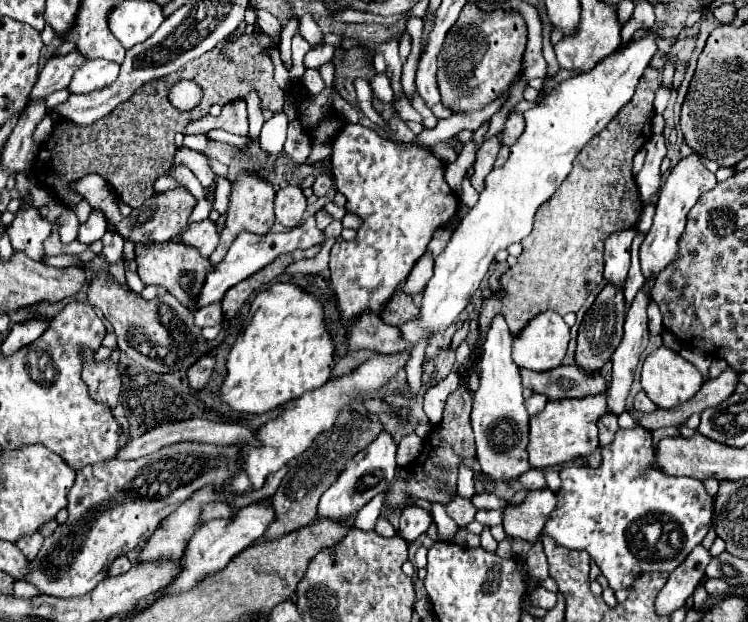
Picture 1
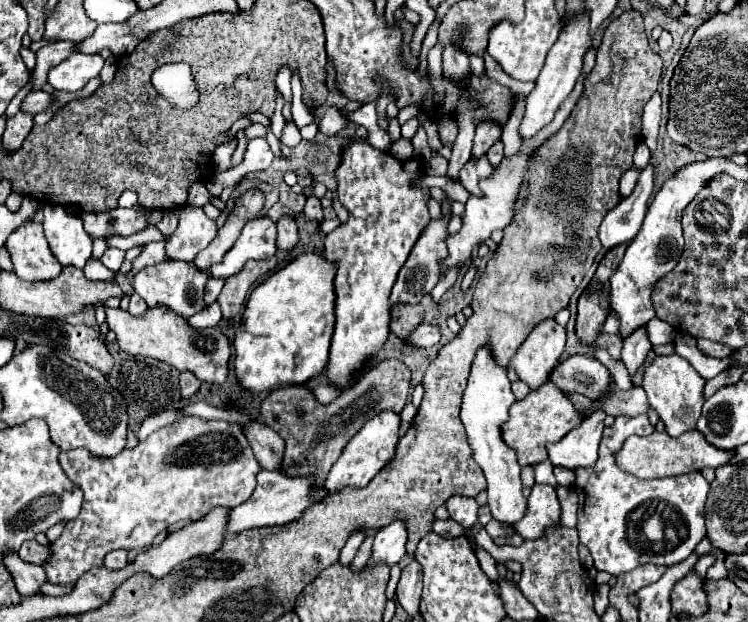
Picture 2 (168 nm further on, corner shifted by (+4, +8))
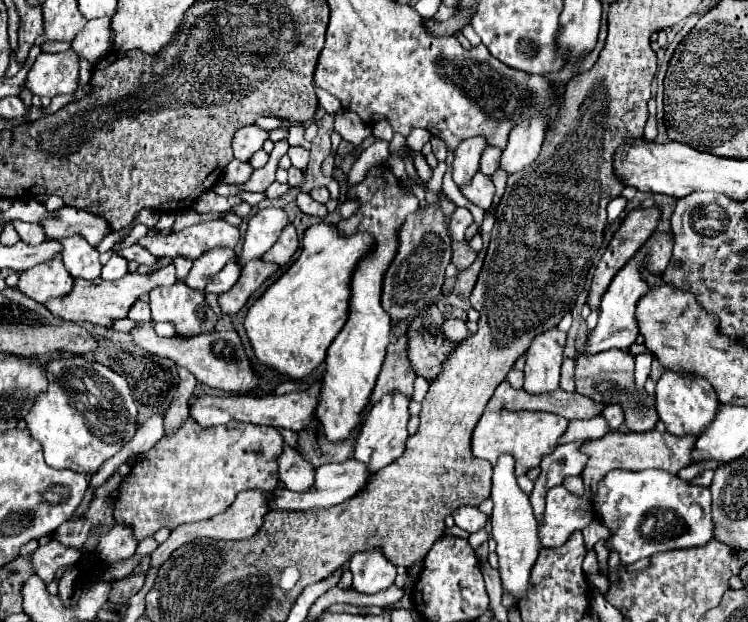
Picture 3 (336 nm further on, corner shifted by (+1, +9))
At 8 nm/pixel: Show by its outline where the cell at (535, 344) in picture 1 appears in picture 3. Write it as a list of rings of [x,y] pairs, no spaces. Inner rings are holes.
[[[550,328],[534,338],[526,352],[524,390],[530,394],[544,394],[558,388],[562,354],[566,346],[566,332]]]

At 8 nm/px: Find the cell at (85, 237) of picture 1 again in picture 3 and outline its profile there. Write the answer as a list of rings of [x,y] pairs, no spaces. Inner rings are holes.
[[[80,234],[60,238],[62,244],[62,262],[72,278],[94,280],[100,276],[102,264],[98,262],[98,250],[86,242]]]

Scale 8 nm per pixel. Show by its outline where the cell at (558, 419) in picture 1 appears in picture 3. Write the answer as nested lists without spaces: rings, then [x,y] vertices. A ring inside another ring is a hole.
[[[498,410],[484,412],[472,434],[472,454],[494,464],[500,454],[508,452],[516,458],[516,476],[526,474],[530,468],[540,466],[544,454],[550,454],[558,440],[564,436],[570,422],[550,412],[528,412],[528,410]]]

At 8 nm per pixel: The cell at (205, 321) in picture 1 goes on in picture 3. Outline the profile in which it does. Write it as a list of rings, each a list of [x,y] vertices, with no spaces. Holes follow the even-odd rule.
[[[230,260],[216,276],[212,276],[206,284],[206,292],[216,292],[216,294],[222,294],[226,290],[230,290],[236,282],[238,282],[238,276],[240,276],[240,266],[236,264],[236,260]]]

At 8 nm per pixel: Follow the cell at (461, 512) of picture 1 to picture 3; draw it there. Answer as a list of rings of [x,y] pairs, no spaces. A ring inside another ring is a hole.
[[[462,506],[462,508],[458,508],[458,510],[454,510],[454,522],[456,522],[456,526],[460,526],[462,530],[466,530],[466,532],[478,532],[480,528],[484,528],[484,524],[486,524],[486,520],[488,520],[488,516],[486,514],[482,514],[478,508],[474,508],[474,506]]]

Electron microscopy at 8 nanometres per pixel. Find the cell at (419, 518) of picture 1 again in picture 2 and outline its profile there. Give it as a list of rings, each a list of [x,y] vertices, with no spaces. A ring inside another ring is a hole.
[[[395,521],[383,527],[373,539],[371,557],[365,567],[369,569],[379,567],[379,565],[393,567],[405,555],[405,543],[407,543],[407,529],[403,521]]]

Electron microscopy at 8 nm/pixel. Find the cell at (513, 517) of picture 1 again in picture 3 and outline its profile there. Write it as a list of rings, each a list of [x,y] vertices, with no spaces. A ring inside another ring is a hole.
[[[554,486],[546,494],[546,508],[538,526],[540,544],[546,548],[562,546],[574,530],[582,530],[594,520],[592,502],[570,494],[564,486]]]

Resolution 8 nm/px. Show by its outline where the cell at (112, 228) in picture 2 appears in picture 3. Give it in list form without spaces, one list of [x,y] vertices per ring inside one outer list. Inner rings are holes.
[[[68,206],[56,212],[54,218],[42,220],[42,226],[48,238],[64,238],[70,234],[82,234],[92,246],[98,246],[110,234],[110,224],[104,216],[92,214],[88,210],[68,208]]]

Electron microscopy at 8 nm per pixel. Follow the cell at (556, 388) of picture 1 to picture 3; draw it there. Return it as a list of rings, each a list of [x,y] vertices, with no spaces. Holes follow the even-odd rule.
[[[606,350],[598,354],[580,354],[576,358],[576,392],[602,402],[620,402],[626,412],[626,424],[634,432],[648,432],[656,426],[658,414],[654,406],[654,398],[646,394],[646,390],[636,390],[634,384],[634,356],[628,350]]]

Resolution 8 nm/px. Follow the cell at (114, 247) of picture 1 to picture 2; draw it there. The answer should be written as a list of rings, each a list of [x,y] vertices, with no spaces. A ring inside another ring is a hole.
[[[109,247],[109,251],[105,251],[105,255],[101,257],[103,265],[105,265],[107,269],[111,269],[111,271],[119,271],[123,259],[125,259],[125,251],[119,251],[119,249],[115,249],[115,247]]]

